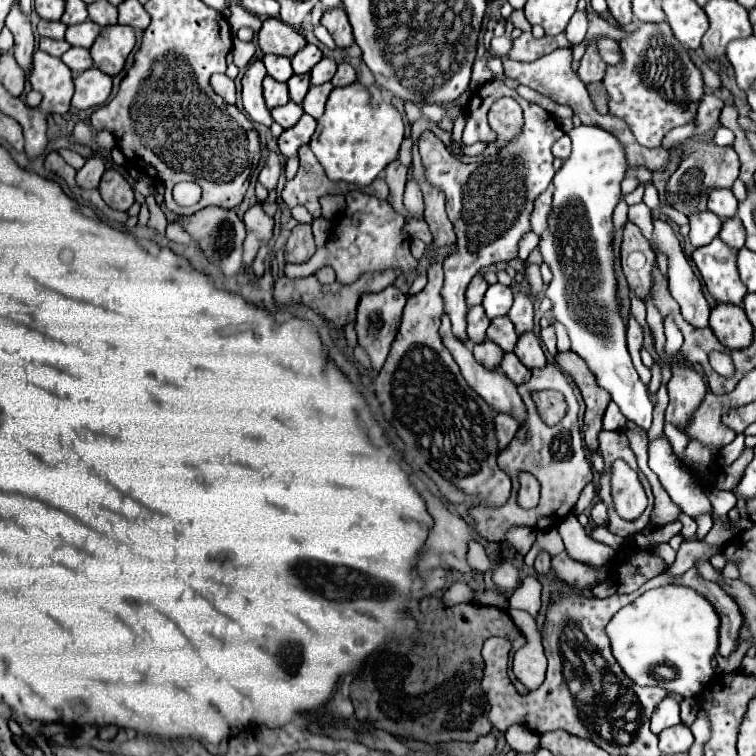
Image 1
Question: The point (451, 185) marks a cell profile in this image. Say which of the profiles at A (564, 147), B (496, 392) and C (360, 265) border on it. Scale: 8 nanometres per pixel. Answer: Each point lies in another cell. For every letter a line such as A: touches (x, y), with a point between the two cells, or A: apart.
A: touches (554, 143)
B: touches (453, 333)
C: apart

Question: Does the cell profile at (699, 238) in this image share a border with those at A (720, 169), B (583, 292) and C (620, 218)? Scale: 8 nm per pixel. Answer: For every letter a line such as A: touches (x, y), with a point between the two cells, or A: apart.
A: touches (697, 212)
B: apart
C: apart

